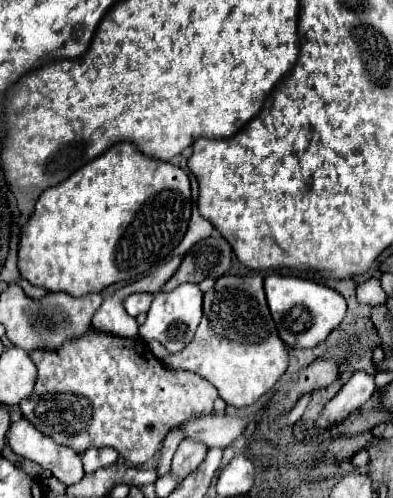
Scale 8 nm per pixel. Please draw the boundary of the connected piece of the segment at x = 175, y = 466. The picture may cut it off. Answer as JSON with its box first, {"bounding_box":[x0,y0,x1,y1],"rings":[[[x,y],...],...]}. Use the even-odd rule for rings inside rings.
{"bounding_box":[172,438,208,480],"rings":[[[184,438],[178,446],[178,450],[174,452],[174,458],[172,458],[172,472],[182,480],[184,476],[188,476],[190,472],[194,472],[200,462],[204,460],[208,448],[200,442],[194,442],[190,438]]]}

